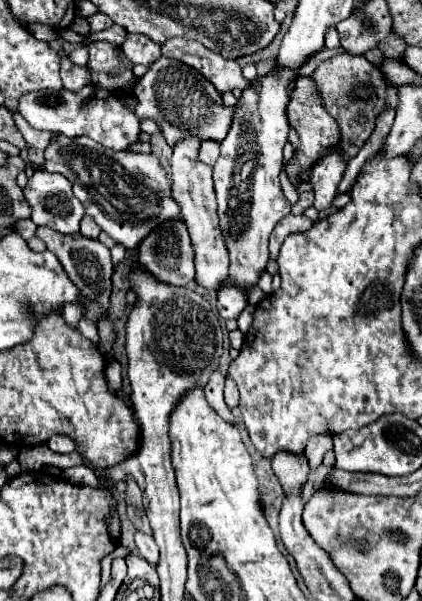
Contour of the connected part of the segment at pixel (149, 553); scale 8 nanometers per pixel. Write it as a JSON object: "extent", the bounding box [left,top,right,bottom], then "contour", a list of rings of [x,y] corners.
{"extent":[136,531,158,565],"contour":[[[138,531],[136,533],[136,543],[138,543],[138,549],[142,551],[142,557],[146,561],[150,561],[152,565],[156,565],[158,563],[158,545],[154,543],[154,537]]]}

